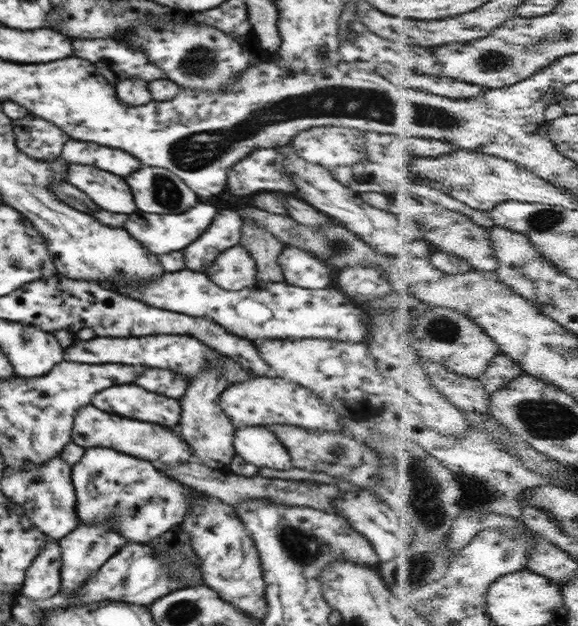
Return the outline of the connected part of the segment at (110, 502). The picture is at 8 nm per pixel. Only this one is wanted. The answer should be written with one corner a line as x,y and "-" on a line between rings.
107,447
86,449
72,468
72,485
81,522
109,522
129,542
138,544
148,543
170,527
180,525
192,507
187,499
187,492
193,491
191,488
163,473
149,461

